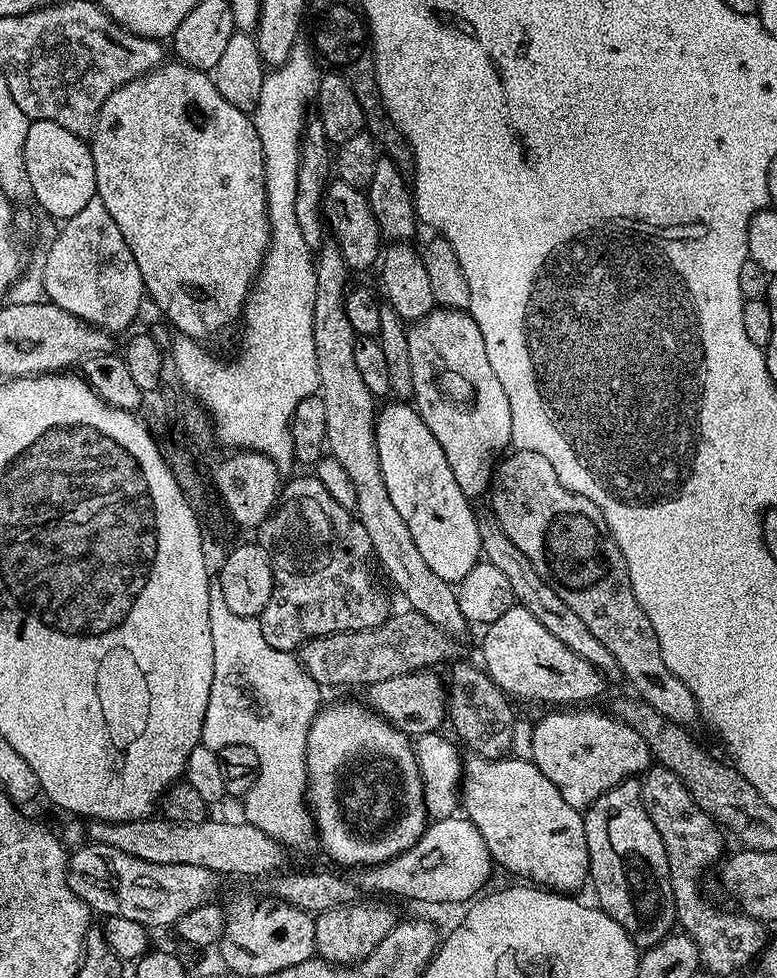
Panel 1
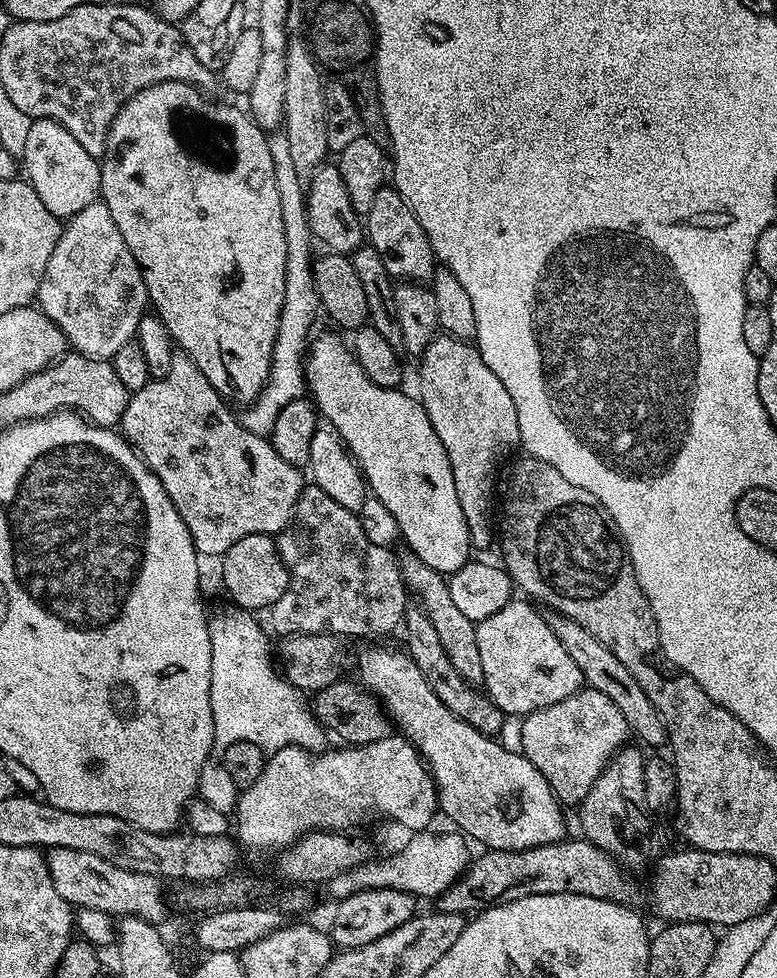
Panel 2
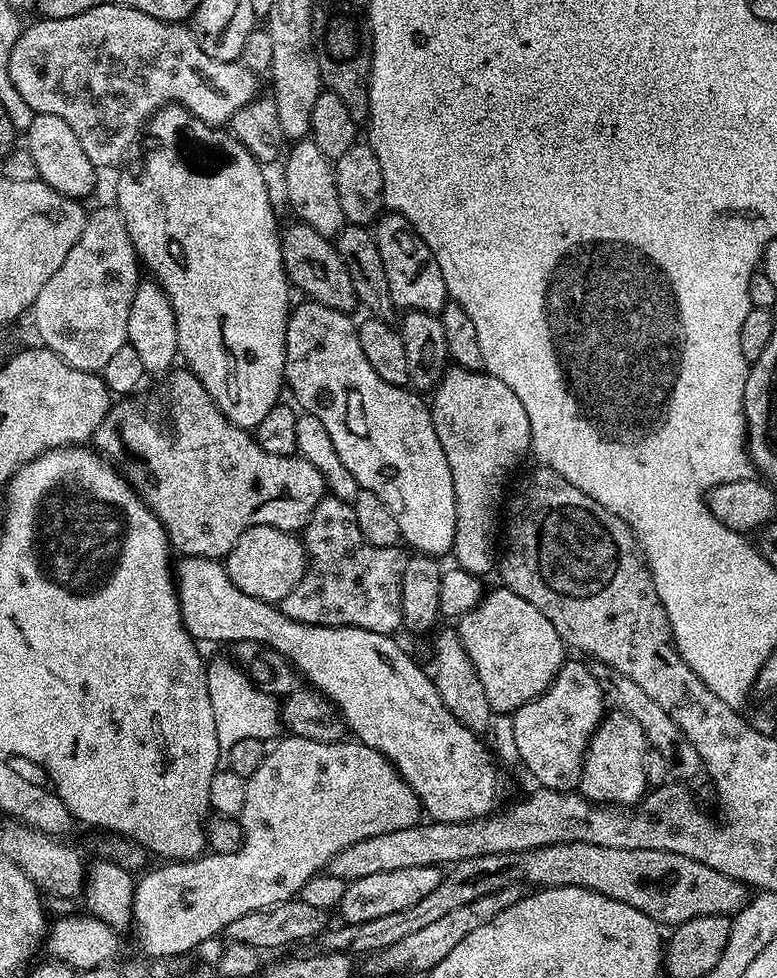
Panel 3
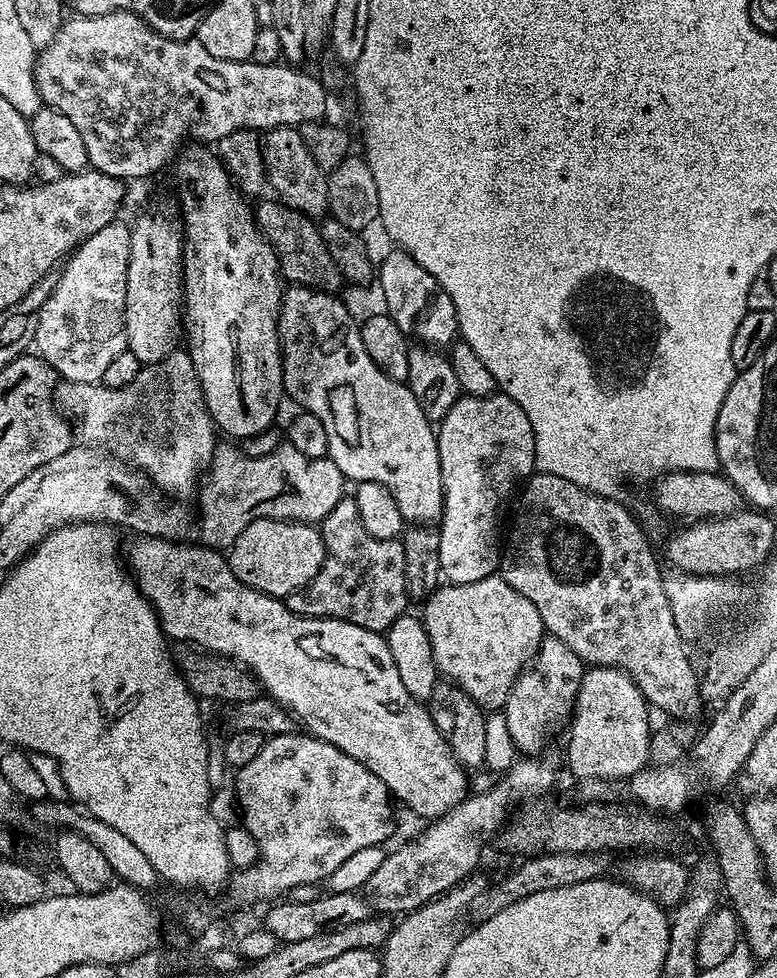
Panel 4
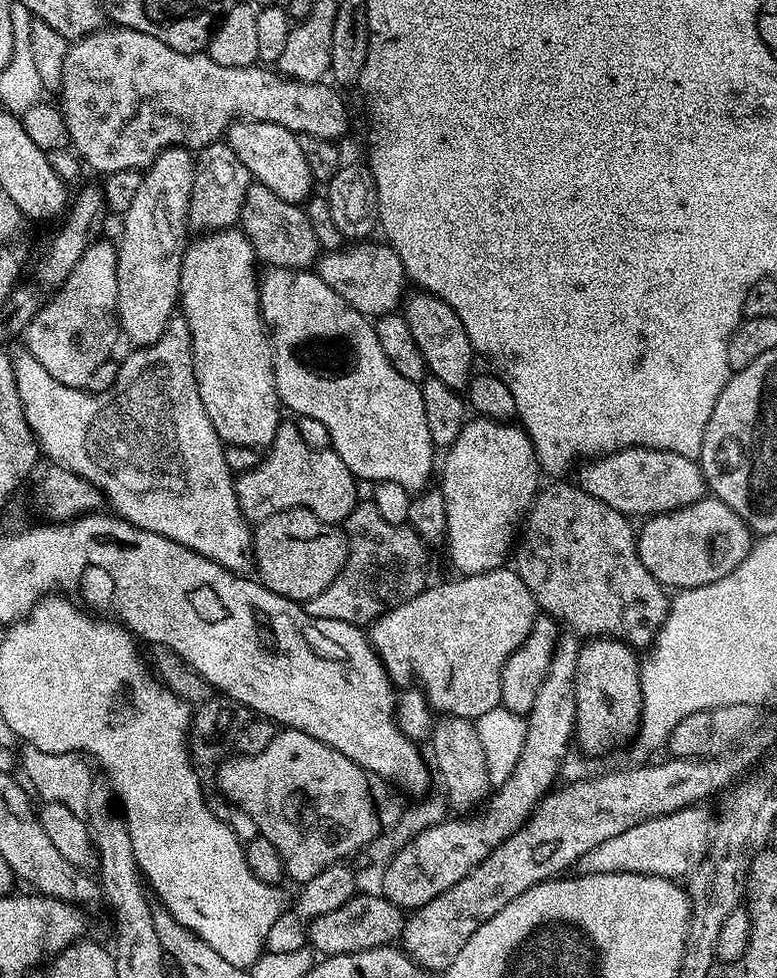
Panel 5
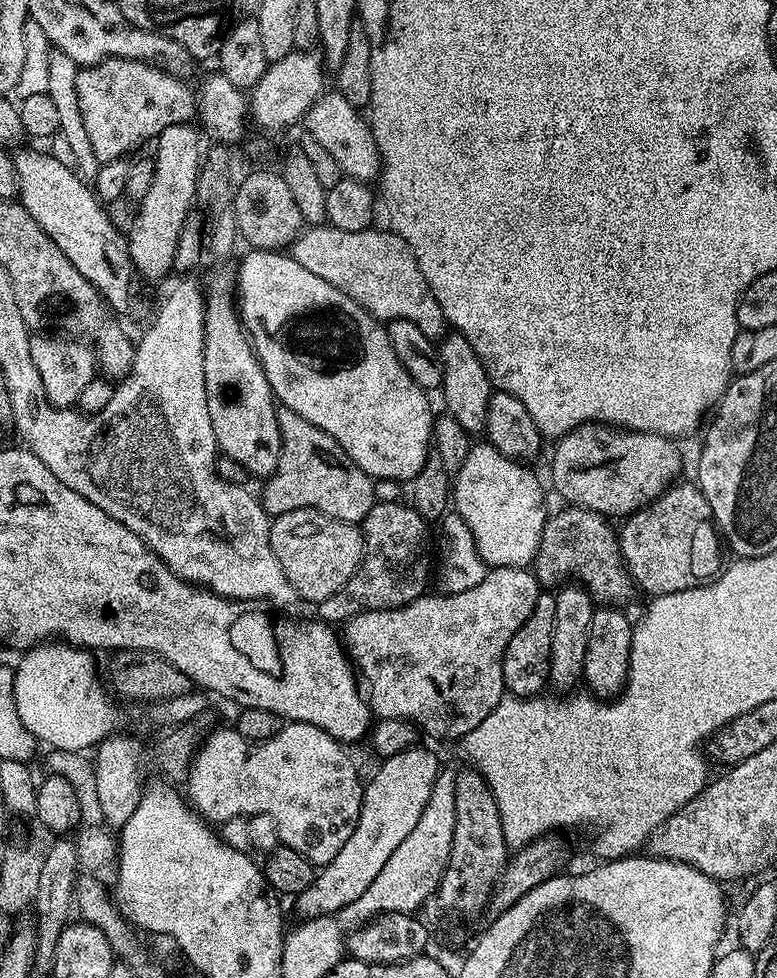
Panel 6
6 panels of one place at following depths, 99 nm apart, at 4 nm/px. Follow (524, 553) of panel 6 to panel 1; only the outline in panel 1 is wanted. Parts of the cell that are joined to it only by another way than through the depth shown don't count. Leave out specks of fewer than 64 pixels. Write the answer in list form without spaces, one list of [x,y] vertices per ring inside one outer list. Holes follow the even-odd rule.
[[[434,310],[407,329],[414,407],[438,438],[462,494],[477,498],[492,487],[492,473],[512,442],[510,398],[490,370],[482,330],[467,311]]]

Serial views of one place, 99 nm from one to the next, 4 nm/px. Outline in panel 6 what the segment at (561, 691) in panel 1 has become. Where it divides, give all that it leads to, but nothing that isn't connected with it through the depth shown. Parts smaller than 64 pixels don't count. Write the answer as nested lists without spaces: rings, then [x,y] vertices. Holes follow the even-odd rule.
[[[493,568],[485,571],[478,586],[462,590],[462,594],[425,594],[401,608],[363,612],[347,621],[342,628],[342,643],[348,659],[358,669],[358,680],[373,717],[406,720],[423,735],[425,732],[436,740],[459,741],[469,736],[506,695],[502,678],[504,651],[518,626],[530,618],[541,591],[535,571]]]

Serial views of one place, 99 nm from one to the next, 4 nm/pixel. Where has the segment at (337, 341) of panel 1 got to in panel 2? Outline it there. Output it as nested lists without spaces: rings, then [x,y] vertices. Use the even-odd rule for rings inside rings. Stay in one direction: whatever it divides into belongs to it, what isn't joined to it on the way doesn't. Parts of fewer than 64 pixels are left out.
[[[407,550],[399,553],[400,573],[404,579],[404,586],[413,597],[418,599],[419,607],[430,618],[430,623],[434,626],[434,631],[438,633],[438,639],[442,641],[442,650],[446,650],[446,658],[450,658],[454,670],[462,674],[462,678],[468,684],[480,686],[484,683],[482,674],[482,658],[478,651],[478,638],[476,637],[477,623],[466,618],[457,609],[448,589],[448,581],[438,570],[426,566],[418,554]]]

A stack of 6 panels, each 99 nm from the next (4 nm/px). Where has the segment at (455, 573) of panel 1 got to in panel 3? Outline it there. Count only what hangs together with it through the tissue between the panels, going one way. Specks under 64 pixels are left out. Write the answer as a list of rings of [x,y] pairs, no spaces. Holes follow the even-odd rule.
[[[303,303],[291,309],[286,330],[284,379],[296,395],[295,403],[326,426],[343,465],[365,493],[373,492],[388,507],[401,538],[412,547],[411,551],[437,558],[447,557],[454,546],[456,529],[454,478],[450,478],[450,462],[446,462],[446,450],[442,450],[442,442],[438,442],[425,397],[407,387],[382,382],[382,378],[374,374],[374,366],[370,366],[366,354],[362,354],[358,328],[354,320],[352,324],[353,317],[349,313],[330,310],[330,306],[321,304]]]

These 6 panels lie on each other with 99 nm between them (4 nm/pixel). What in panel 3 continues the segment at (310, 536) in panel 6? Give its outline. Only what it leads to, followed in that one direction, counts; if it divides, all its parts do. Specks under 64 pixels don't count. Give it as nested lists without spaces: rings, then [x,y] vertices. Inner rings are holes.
[[[254,526],[246,530],[234,542],[234,550],[226,558],[228,577],[250,598],[269,602],[279,602],[286,598],[298,586],[308,567],[308,557],[304,550],[304,541],[299,535],[278,530],[274,526]]]

